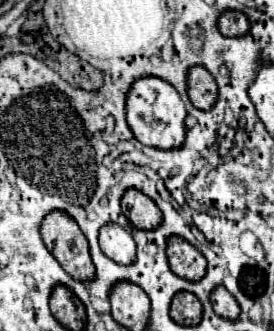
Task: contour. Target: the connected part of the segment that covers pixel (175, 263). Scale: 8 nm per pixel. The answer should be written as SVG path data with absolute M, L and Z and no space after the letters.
M169 236L167 258L171 270L187 280L201 280L207 270L205 256L181 236Z

